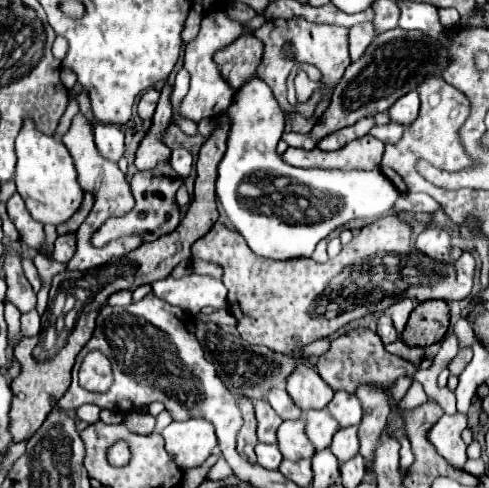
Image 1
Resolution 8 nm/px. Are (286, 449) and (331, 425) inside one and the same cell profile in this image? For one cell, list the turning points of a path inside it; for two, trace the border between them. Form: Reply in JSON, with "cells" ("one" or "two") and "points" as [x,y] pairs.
{"cells":"two","points":[[303,418],[306,422],[305,434],[316,451]]}

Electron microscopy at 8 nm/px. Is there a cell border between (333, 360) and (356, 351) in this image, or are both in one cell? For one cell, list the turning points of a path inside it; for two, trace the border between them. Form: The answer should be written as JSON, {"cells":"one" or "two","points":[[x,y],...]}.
{"cells":"one","points":[[341,346]]}

